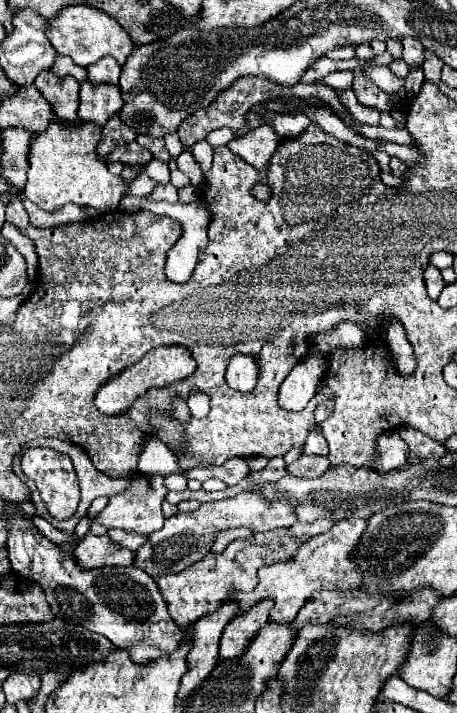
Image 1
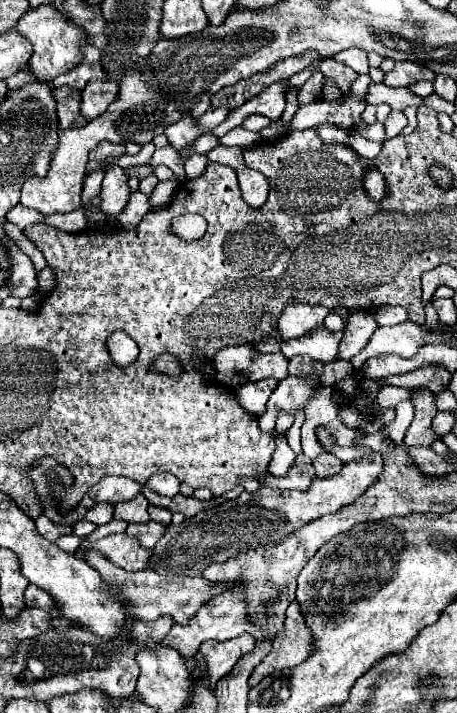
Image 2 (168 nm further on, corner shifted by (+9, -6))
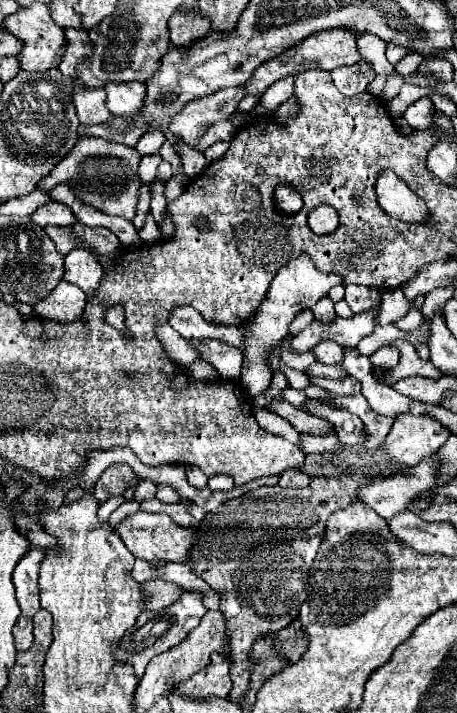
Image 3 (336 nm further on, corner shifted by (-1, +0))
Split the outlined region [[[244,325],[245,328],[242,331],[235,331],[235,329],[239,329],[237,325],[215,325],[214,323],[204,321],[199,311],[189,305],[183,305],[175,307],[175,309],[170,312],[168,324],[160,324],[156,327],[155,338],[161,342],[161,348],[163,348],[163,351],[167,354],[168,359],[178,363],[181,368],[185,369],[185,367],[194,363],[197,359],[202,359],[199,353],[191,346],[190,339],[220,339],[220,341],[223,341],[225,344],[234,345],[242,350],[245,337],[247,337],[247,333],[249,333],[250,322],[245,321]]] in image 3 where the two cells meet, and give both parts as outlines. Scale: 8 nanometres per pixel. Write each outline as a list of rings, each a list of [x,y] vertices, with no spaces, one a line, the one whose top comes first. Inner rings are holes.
[[[183,305],[175,307],[170,312],[168,325],[184,339],[220,339],[225,344],[234,345],[242,350],[245,337],[249,333],[250,322],[245,321],[245,328],[242,331],[235,331],[239,329],[237,325],[219,326],[209,323],[204,321],[199,311],[189,305]]]
[[[160,324],[155,329],[155,338],[161,342],[161,348],[170,361],[178,363],[181,368],[194,361],[201,360],[199,353],[193,349],[190,340],[184,339],[168,324]]]

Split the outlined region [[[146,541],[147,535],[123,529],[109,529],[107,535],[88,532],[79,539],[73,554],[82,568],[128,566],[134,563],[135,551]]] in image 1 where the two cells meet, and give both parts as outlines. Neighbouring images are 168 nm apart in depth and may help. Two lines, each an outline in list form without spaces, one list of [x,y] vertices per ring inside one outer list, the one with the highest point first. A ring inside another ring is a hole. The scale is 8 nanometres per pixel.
[[[109,529],[107,537],[129,551],[138,551],[138,548],[147,541],[147,535],[123,531],[123,529]]]
[[[91,532],[79,539],[73,554],[82,568],[128,566],[135,560],[135,551],[119,546],[107,535],[96,535]]]

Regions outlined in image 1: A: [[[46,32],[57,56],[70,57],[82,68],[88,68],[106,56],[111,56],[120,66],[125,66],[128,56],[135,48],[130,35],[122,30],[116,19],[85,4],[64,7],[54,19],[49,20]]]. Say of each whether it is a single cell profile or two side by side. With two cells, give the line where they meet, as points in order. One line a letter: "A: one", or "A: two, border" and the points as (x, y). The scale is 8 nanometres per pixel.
A: one

